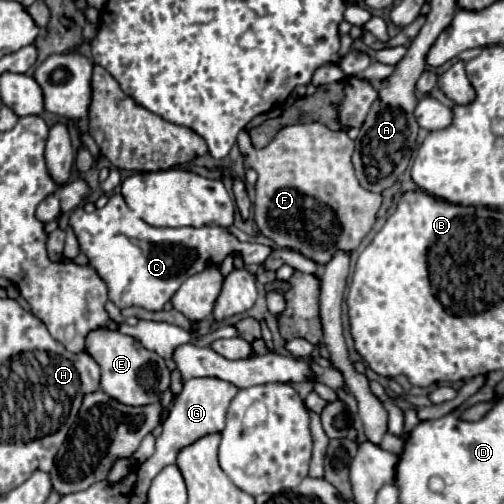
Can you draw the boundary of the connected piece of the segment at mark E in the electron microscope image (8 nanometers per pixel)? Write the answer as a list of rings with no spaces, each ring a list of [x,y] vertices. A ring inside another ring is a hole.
[[[107,329],[91,331],[87,337],[87,353],[101,367],[101,389],[109,397],[121,401],[123,405],[141,407],[157,403],[171,385],[171,371],[167,369],[163,357],[159,357],[153,351],[147,351],[133,337],[123,335],[119,331],[107,331]],[[143,373],[145,373],[145,385],[143,385]]]

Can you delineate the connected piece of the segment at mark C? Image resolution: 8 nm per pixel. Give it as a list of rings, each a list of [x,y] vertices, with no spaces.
[[[119,193],[111,195],[109,203],[93,213],[77,207],[69,217],[69,225],[77,235],[81,253],[89,257],[89,265],[105,279],[109,299],[119,309],[135,305],[149,311],[161,311],[181,283],[199,273],[207,263],[221,263],[229,253],[239,253],[245,265],[259,265],[273,251],[269,245],[241,243],[219,225],[175,229],[147,225],[125,205]]]

